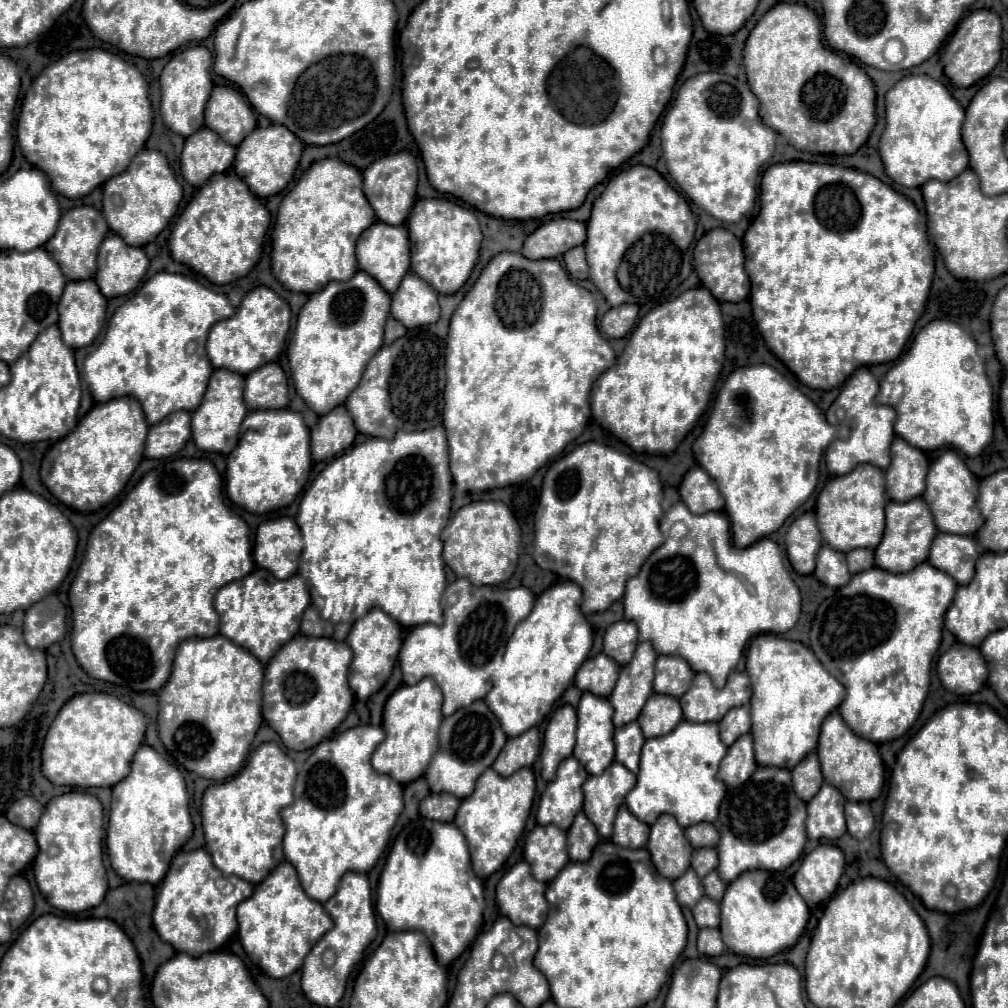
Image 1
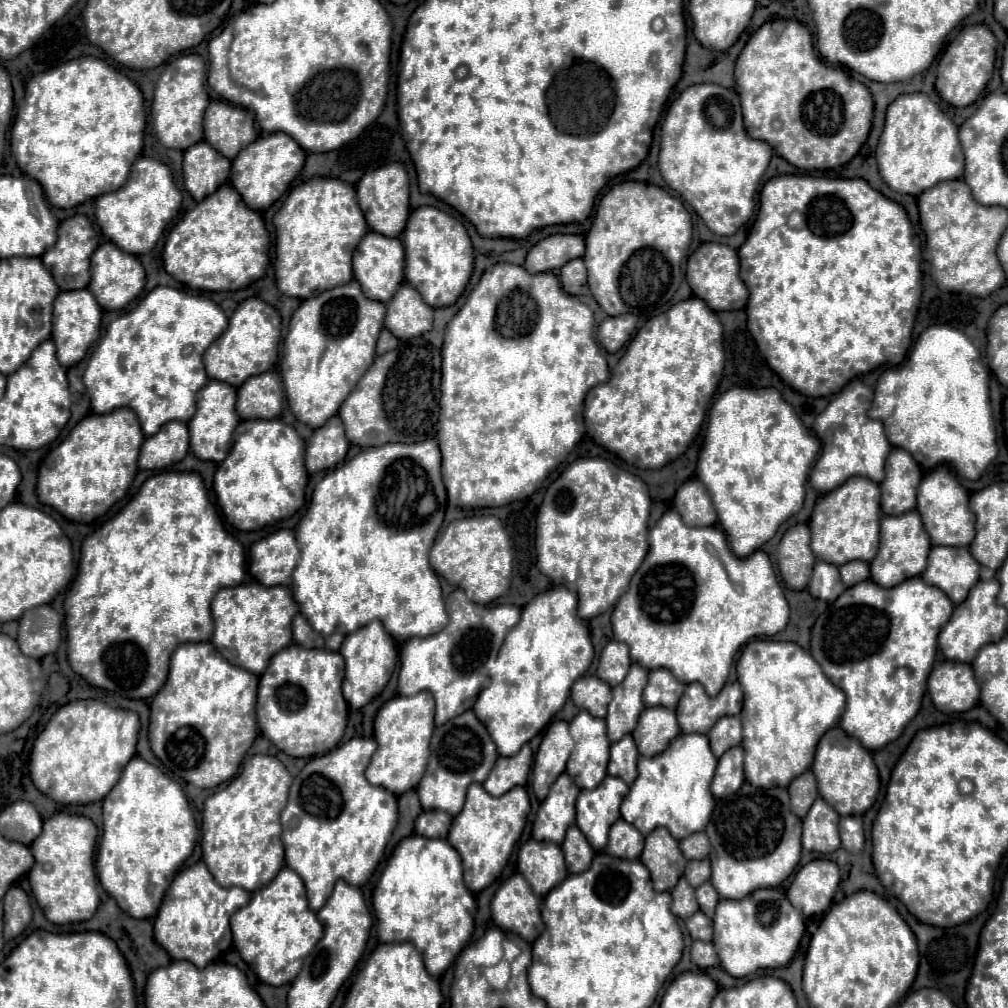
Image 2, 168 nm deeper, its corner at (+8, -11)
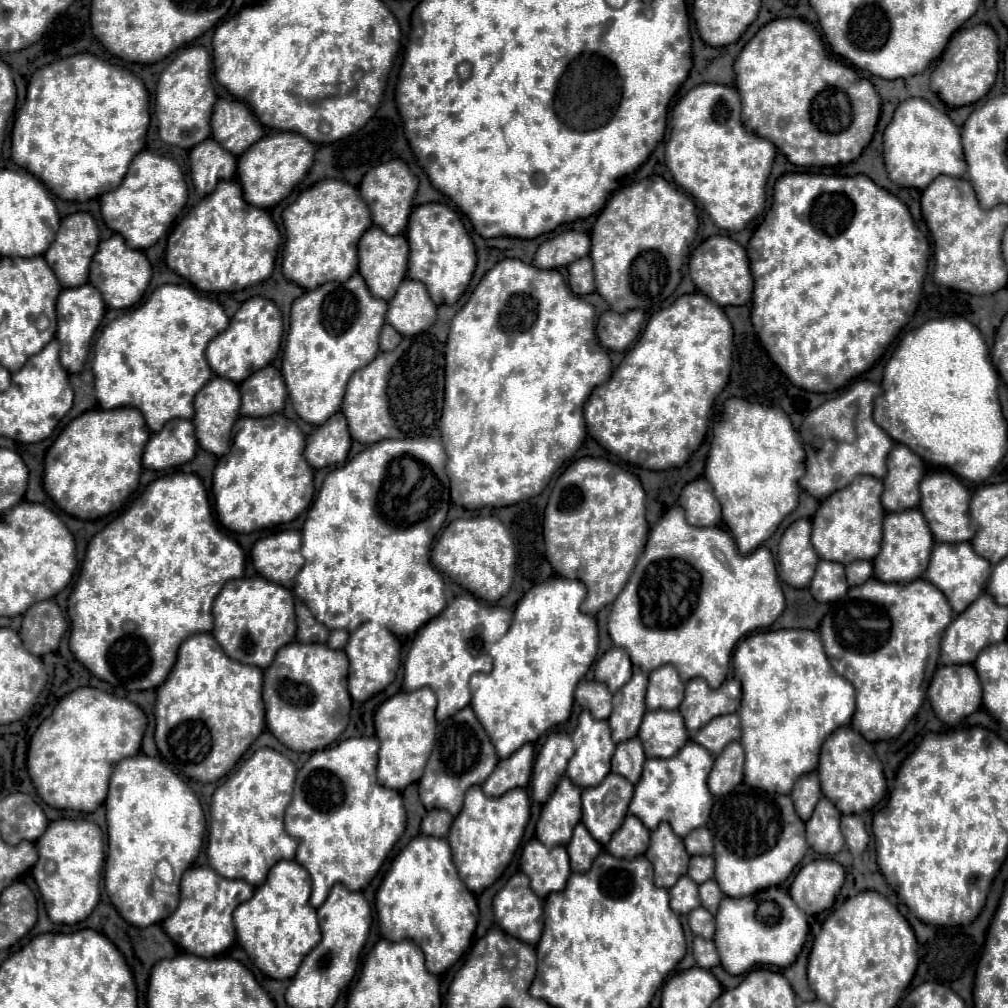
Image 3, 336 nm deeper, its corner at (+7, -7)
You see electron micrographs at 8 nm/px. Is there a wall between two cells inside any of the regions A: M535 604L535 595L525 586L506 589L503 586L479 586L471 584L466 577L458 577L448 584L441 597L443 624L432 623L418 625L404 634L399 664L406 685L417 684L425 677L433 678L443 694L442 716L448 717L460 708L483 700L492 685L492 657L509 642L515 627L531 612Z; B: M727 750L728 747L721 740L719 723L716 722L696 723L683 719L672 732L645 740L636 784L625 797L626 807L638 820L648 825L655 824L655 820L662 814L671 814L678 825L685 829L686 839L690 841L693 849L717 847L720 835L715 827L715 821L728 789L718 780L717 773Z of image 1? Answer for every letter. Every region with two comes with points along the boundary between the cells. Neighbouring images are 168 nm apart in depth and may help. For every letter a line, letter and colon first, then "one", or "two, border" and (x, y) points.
A: one
B: two, border (714, 823), (702, 821), (684, 828)

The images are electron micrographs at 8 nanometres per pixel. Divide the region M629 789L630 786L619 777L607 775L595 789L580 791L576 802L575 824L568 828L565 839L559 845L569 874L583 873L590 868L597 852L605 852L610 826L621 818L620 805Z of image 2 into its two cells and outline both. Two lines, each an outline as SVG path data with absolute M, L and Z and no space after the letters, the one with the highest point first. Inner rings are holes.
M607 775L595 789L583 789L576 802L575 824L595 852L605 852L610 826L621 818L620 805L630 786Z
M576 824L568 828L565 839L559 846L564 855L565 866L569 874L583 873L590 868L596 852Z

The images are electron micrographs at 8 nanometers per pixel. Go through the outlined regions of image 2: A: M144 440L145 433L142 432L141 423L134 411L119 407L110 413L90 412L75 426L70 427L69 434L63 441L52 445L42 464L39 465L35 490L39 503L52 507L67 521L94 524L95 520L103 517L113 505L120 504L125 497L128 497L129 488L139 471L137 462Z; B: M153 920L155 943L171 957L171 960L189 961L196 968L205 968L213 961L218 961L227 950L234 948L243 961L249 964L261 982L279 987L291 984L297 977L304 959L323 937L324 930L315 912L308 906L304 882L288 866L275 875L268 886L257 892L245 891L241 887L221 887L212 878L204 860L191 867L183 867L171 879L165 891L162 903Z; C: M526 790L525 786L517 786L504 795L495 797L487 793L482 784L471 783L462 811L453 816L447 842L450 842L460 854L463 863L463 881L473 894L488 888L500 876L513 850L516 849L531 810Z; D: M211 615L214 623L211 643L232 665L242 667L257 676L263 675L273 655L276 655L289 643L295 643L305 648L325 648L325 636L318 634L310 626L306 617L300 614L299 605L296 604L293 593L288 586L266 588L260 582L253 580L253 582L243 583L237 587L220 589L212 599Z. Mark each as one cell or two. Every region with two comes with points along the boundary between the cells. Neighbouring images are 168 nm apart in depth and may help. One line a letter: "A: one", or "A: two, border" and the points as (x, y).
A: one
B: two, border (252, 893), (250, 900), (230, 918), (229, 927), (233, 947)
C: one
D: two, border (299, 613), (292, 618), (290, 624), (292, 642)

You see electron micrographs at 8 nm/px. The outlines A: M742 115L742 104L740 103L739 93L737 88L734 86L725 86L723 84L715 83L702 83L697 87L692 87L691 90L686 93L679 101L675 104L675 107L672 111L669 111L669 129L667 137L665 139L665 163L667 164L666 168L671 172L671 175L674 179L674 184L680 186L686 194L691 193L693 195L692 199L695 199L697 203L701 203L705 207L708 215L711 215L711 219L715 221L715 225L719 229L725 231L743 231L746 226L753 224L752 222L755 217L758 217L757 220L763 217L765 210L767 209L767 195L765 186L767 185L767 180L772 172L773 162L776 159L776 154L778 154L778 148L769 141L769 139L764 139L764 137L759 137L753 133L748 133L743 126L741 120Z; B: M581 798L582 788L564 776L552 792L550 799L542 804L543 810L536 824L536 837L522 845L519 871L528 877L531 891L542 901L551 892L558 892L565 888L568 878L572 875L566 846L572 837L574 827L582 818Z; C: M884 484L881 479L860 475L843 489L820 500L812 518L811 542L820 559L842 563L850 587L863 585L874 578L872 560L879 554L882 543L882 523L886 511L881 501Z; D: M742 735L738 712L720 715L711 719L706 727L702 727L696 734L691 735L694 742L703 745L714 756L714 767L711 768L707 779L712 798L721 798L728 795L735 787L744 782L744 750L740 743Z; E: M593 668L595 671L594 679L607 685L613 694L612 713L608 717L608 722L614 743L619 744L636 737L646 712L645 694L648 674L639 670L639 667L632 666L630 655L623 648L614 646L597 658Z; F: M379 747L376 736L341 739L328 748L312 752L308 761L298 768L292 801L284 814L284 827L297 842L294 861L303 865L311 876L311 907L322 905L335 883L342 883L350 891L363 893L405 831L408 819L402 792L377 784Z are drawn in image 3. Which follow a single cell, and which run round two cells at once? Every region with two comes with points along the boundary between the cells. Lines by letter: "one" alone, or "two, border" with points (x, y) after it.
A: one
B: two, border (535, 838), (548, 846), (565, 846)
C: two, border (871, 561), (858, 559), (844, 566)
D: two, border (739, 742), (737, 740), (730, 742), (715, 757)
E: two, border (633, 667), (630, 678), (613, 694)
F: one

